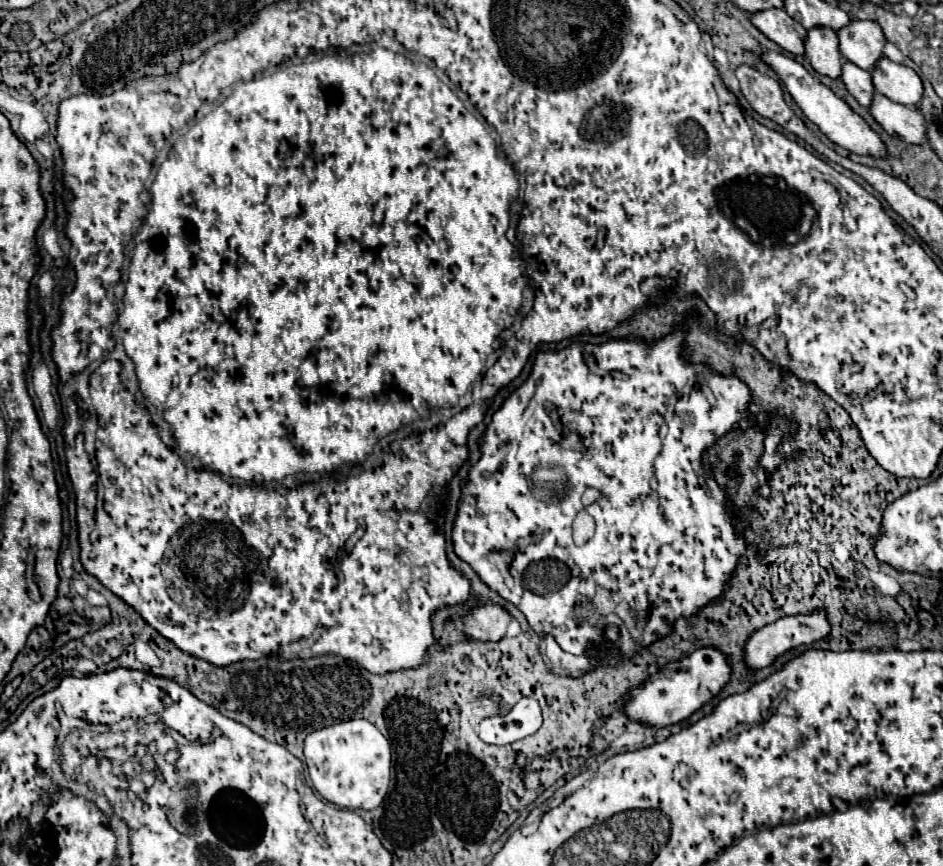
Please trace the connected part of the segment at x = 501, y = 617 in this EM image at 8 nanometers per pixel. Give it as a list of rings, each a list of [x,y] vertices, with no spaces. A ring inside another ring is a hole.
[[[485,604],[481,608],[473,608],[471,614],[463,620],[465,632],[477,640],[499,640],[503,638],[511,616],[499,608]]]

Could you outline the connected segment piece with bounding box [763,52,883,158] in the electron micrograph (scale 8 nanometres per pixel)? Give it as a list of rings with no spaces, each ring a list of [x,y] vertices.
[[[767,52],[763,56],[763,60],[777,72],[777,76],[785,82],[787,90],[791,92],[793,100],[797,102],[797,106],[805,112],[805,116],[815,122],[819,126],[819,130],[835,144],[839,144],[841,148],[847,148],[849,152],[855,154],[863,154],[863,156],[883,156],[883,140],[881,136],[865,122],[865,118],[861,118],[857,112],[851,110],[851,106],[841,100],[839,96],[833,94],[831,88],[827,88],[825,84],[821,84],[815,76],[811,76],[797,60],[787,58],[783,54],[777,52]]]

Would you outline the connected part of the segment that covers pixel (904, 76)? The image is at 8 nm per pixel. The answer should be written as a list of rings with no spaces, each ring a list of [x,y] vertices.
[[[883,56],[871,76],[875,92],[887,96],[897,104],[919,106],[919,100],[923,100],[923,82],[909,66],[895,64],[893,60]]]

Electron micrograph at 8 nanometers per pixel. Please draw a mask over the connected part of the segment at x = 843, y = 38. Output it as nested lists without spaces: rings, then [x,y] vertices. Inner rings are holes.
[[[853,20],[837,34],[841,54],[859,68],[871,72],[871,64],[883,56],[883,46],[887,42],[881,26],[873,20]]]

